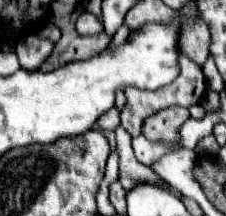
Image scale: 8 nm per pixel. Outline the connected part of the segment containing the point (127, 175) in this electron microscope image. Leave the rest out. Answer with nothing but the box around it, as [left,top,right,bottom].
[115,127,182,199]

